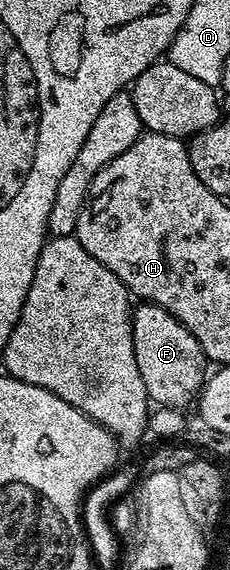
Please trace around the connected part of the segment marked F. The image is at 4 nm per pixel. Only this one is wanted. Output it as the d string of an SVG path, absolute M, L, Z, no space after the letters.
M139 302L132 314L136 365L140 369L140 377L144 377L144 389L151 400L158 407L186 409L189 403L191 406L197 400L208 375L208 360L196 337L192 337L192 333L188 333L188 329L184 329L184 325L172 317L172 313L154 303Z

